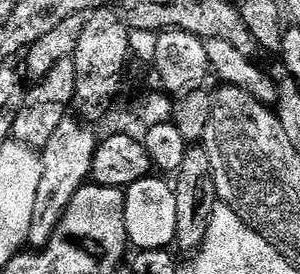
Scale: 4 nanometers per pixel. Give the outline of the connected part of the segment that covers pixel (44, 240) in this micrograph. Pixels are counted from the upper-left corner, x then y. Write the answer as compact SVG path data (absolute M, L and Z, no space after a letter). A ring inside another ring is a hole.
M65 116L48 143L42 147L42 184L38 184L34 200L34 220L28 233L31 245L36 245L33 246L36 248L47 246L58 224L64 219L64 210L72 203L76 193L86 185L92 173L98 137L96 138L91 125L85 124L79 117L72 117Z

